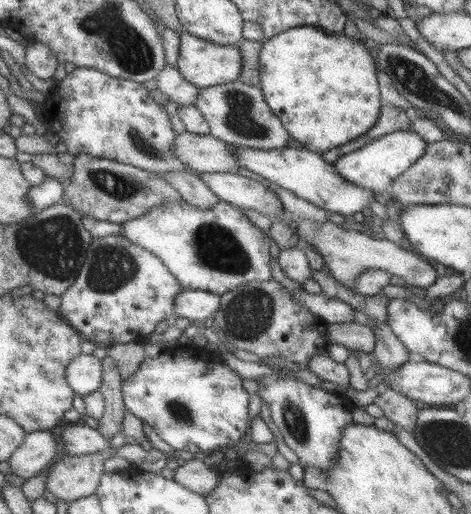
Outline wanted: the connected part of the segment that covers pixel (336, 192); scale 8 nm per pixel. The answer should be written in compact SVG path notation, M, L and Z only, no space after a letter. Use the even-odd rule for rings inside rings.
M234 146L234 157L241 168L246 168L258 176L280 188L292 192L298 198L306 200L317 208L327 210L330 213L338 213L348 216L361 212L363 208L370 208L375 201L376 193L356 187L338 176L332 164L322 160L321 153L316 153L303 148L272 148L272 150L254 150L254 148L242 148Z

